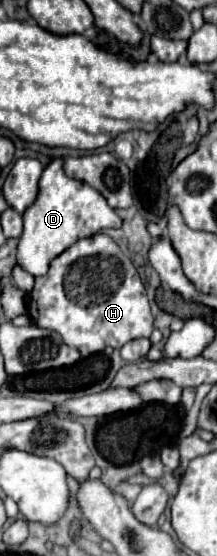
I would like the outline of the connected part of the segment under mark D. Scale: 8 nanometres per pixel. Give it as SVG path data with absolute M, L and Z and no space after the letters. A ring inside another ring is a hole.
M53 158L45 166L39 180L39 194L23 214L25 230L19 238L17 262L33 276L43 276L49 262L79 238L93 236L103 228L117 228L121 224L121 218L107 206L107 202L103 202L103 196L97 190L91 190L91 186L65 174L63 162L63 158Z

